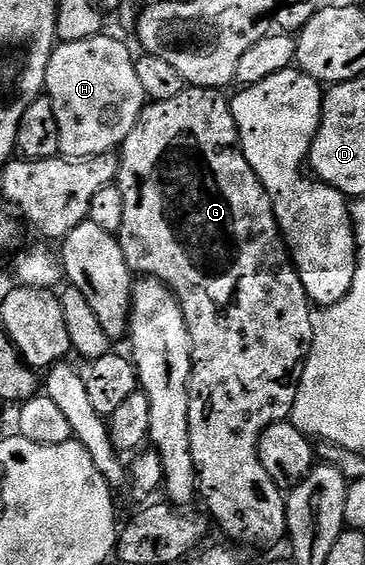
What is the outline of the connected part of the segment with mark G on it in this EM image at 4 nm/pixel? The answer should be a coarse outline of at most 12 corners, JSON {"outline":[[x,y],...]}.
{"outline":[[229,96],[118,148],[126,265],[192,338],[190,453],[236,545],[286,539],[257,445],[294,409],[306,289]]}

